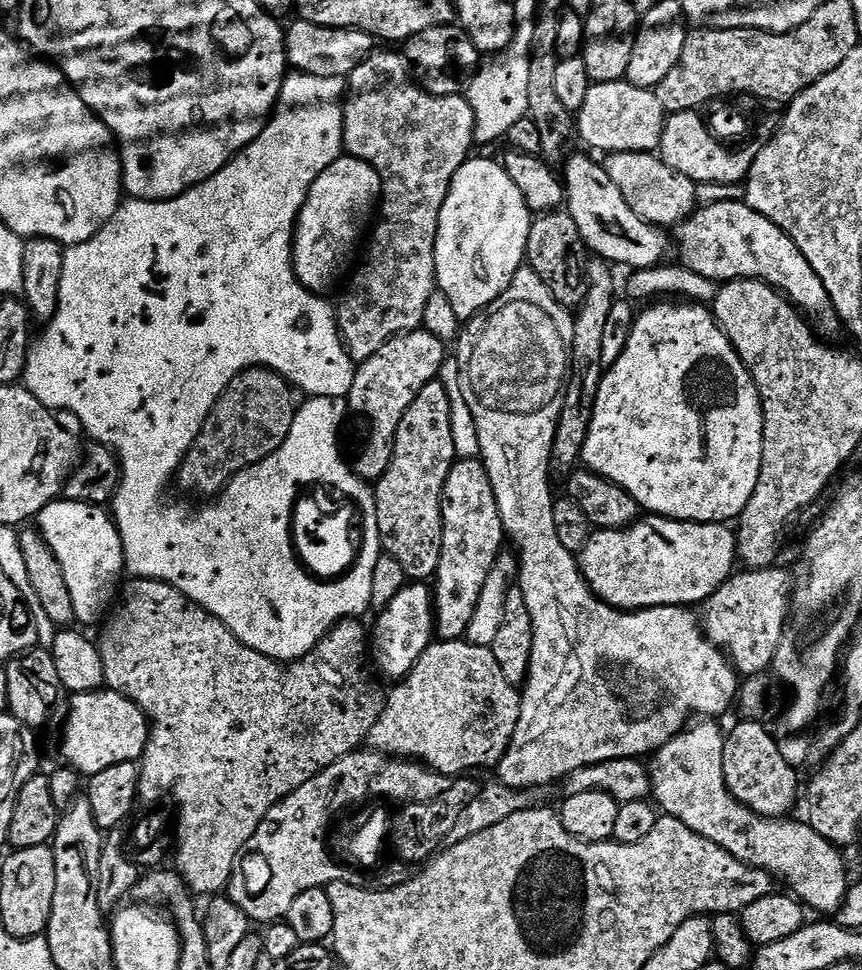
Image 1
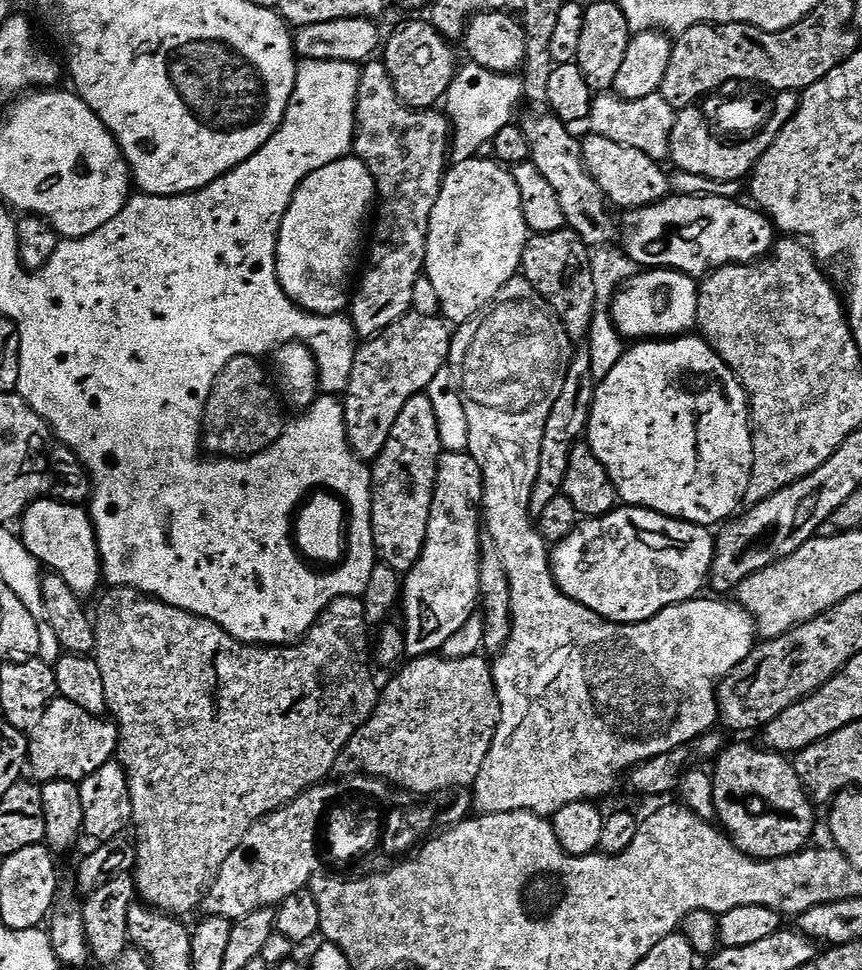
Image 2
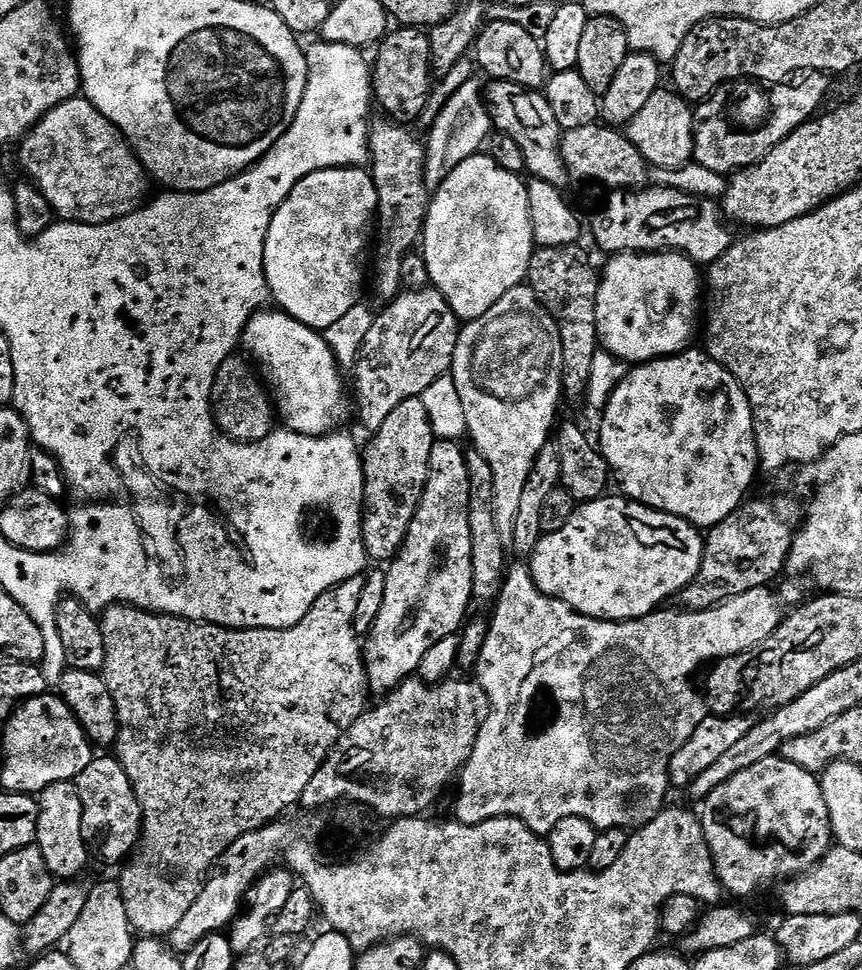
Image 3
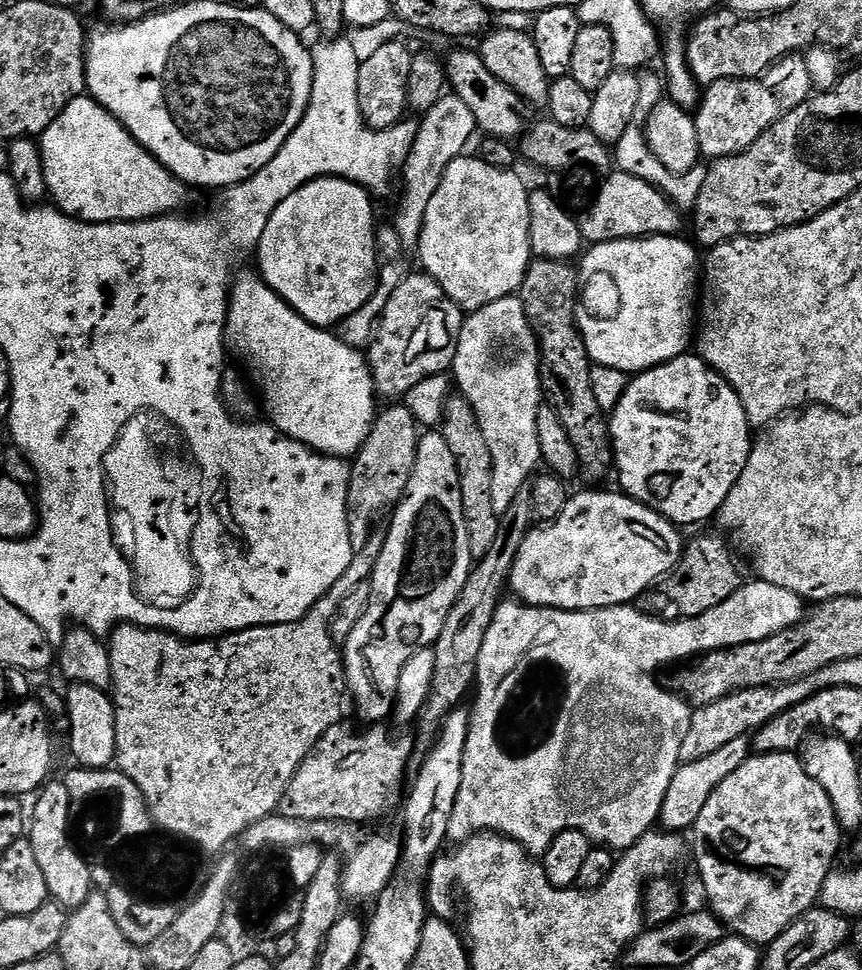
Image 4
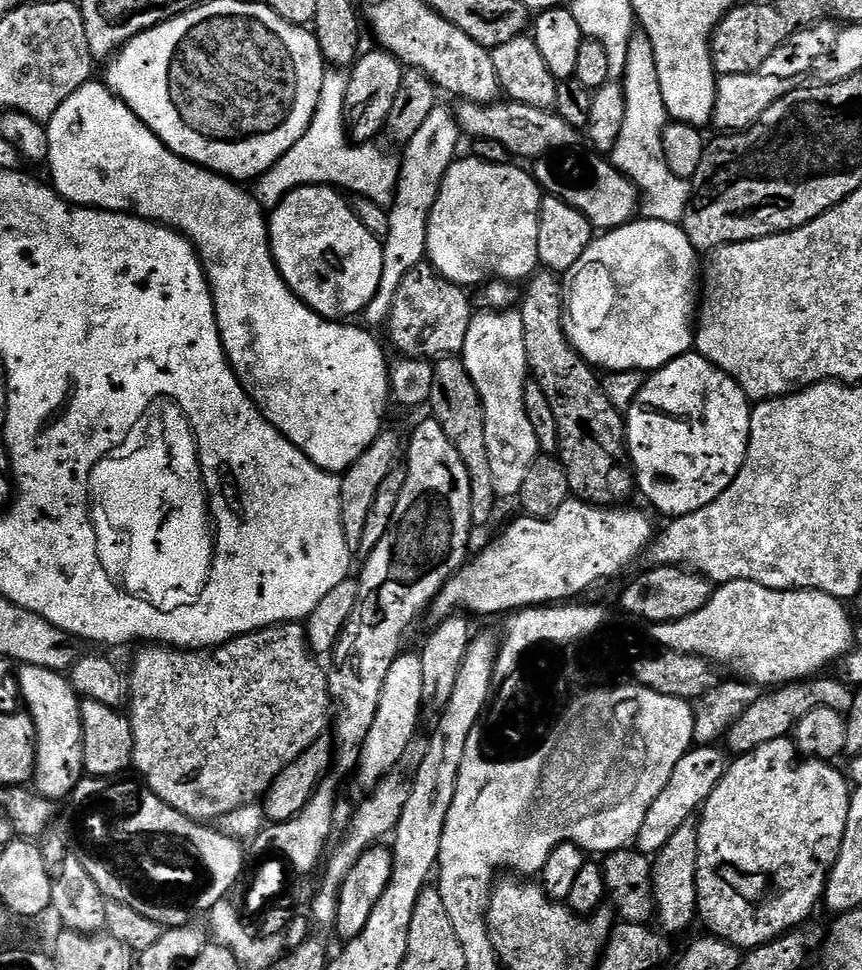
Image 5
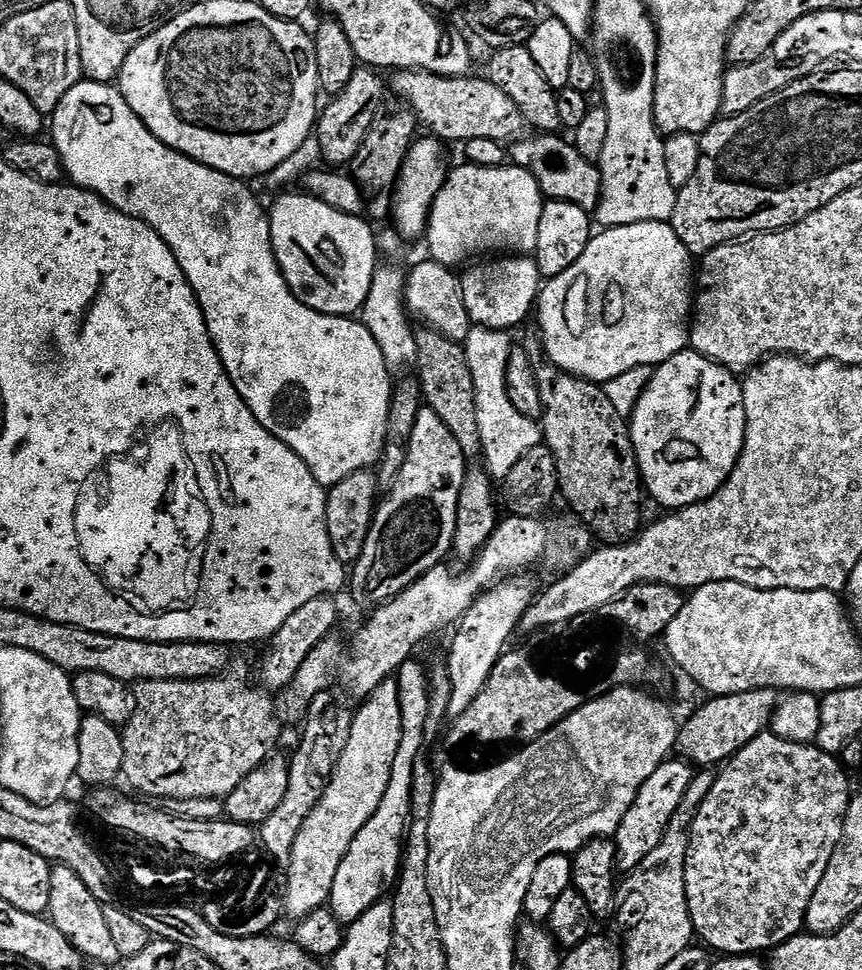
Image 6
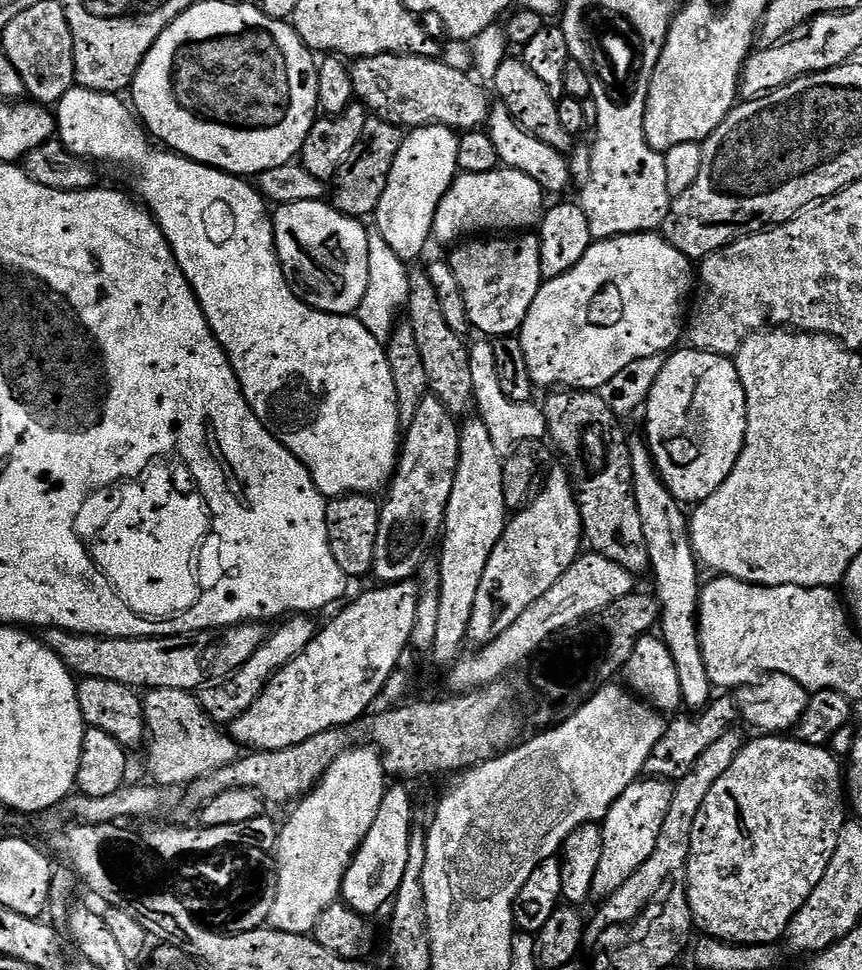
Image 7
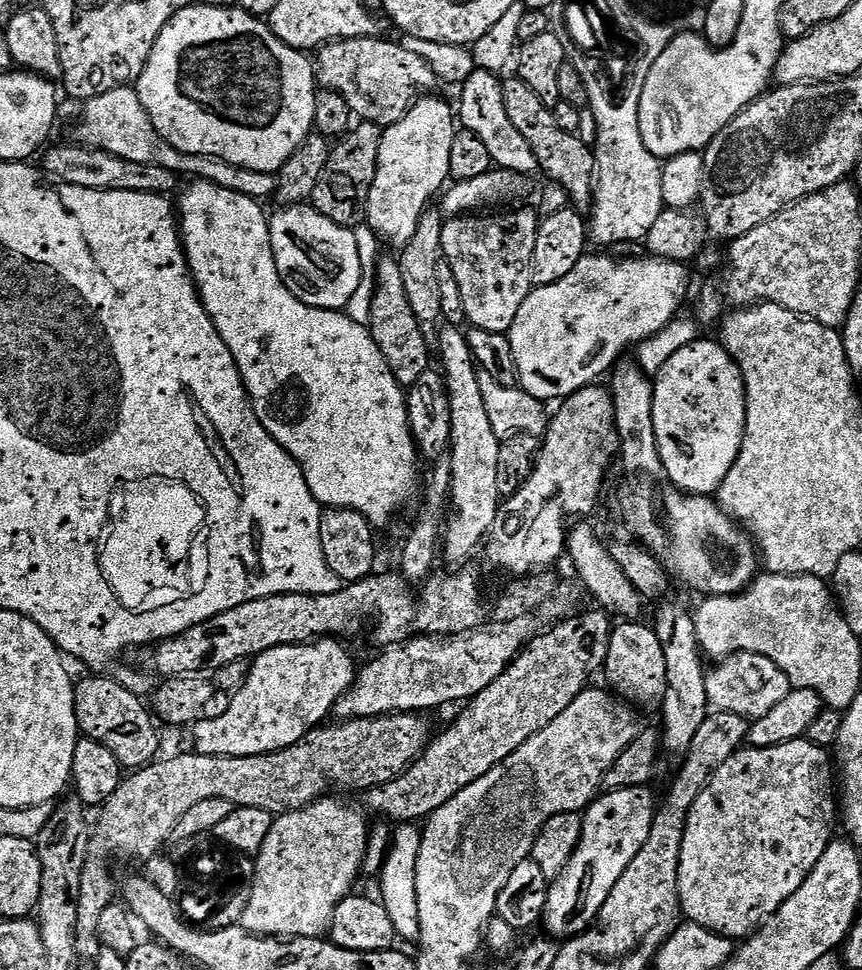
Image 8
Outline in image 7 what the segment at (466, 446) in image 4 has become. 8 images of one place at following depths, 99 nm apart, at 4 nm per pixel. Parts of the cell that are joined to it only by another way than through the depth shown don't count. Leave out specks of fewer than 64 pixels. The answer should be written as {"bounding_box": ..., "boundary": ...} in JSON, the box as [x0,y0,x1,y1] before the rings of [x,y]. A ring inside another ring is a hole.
{"bounding_box":[406,267,474,418],"boundary":[[[413,267],[408,273],[410,278],[410,294],[408,295],[408,306],[406,309],[406,323],[411,326],[414,330],[414,342],[418,342],[418,350],[422,354],[422,366],[426,370],[426,382],[428,383],[428,391],[431,395],[438,398],[438,402],[442,402],[442,406],[446,406],[446,410],[450,410],[450,414],[454,417],[460,418],[465,415],[463,414],[467,408],[471,409],[474,404],[474,378],[470,378],[470,354],[468,353],[469,345],[463,344],[461,333],[450,330],[450,322],[446,322],[446,314],[442,314],[442,302],[438,302],[438,290],[434,290],[434,282],[430,282],[427,271],[423,267]]]}

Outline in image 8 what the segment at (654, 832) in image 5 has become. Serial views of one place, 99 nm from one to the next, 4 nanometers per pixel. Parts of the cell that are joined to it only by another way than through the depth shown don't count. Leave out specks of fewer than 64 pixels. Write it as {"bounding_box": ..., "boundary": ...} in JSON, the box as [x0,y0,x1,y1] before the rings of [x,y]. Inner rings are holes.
{"bounding_box":[542,787,658,938],"boundary":[[[647,787],[617,788],[597,795],[594,803],[583,813],[584,836],[580,845],[572,855],[572,861],[564,867],[564,872],[555,877],[554,883],[548,888],[548,907],[542,913],[543,923],[548,923],[548,928],[553,937],[575,938],[582,932],[588,931],[596,922],[604,908],[604,903],[610,898],[610,890],[614,890],[616,883],[626,874],[630,862],[644,848],[644,843],[650,838],[652,820],[658,811],[658,800],[648,793]]]}

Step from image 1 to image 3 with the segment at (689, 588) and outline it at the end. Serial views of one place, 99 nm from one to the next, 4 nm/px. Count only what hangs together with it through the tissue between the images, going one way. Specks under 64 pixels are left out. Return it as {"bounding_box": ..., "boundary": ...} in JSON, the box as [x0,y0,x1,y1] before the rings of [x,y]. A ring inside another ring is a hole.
{"bounding_box":[530,494,704,620],"boundary":[[[620,494],[612,495],[583,501],[562,530],[543,533],[532,551],[530,571],[542,594],[553,596],[576,612],[595,620],[637,620],[657,611],[663,600],[673,599],[692,581],[704,553],[704,536],[689,520],[637,504]]]}

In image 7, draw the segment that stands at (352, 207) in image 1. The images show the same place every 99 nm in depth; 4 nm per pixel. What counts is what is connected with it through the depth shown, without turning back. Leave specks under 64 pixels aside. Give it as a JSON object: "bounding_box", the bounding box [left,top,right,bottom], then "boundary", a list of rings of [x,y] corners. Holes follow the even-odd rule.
{"bounding_box":[275,200,368,316],"boundary":[[[324,200],[281,204],[275,209],[276,259],[284,267],[284,277],[305,304],[335,316],[355,313],[362,294],[366,294],[368,281],[368,228],[360,224],[363,223],[357,217],[342,214]]]}

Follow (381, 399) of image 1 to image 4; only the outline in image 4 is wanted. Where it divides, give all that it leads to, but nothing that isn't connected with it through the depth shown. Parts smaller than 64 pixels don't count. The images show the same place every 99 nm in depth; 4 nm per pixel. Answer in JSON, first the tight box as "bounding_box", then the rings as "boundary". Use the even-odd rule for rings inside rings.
{"bounding_box":[366,274,466,402],"boundary":[[[409,274],[394,291],[366,348],[376,395],[385,396],[388,402],[407,397],[418,382],[451,369],[466,319],[464,309],[444,293],[433,276],[419,275]]]}

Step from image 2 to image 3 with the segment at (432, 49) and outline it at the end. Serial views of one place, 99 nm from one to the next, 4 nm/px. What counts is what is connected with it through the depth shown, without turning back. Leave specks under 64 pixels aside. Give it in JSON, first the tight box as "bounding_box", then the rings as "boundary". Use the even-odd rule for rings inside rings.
{"bounding_box":[371,27,434,122],"boundary":[[[397,27],[389,31],[388,35],[378,45],[376,60],[371,65],[372,70],[372,94],[375,103],[380,103],[380,108],[385,117],[397,122],[416,122],[426,107],[434,85],[434,73],[432,70],[432,43],[428,41],[428,32],[419,28]]]}

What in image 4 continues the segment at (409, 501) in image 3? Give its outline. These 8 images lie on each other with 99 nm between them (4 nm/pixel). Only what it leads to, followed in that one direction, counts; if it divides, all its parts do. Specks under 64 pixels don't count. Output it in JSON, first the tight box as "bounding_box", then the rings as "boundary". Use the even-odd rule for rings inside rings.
{"bounding_box":[348,402,421,546],"boundary":[[[400,402],[388,406],[385,412],[383,409],[373,420],[366,442],[350,464],[352,478],[348,491],[348,521],[352,526],[353,545],[363,546],[373,531],[372,523],[384,511],[387,513],[395,509],[403,500],[414,474],[421,435],[414,414]]]}

